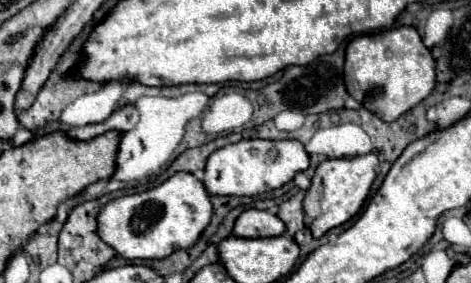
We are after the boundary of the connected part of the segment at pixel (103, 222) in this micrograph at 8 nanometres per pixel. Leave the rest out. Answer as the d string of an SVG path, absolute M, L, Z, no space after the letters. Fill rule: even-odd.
M175 173L161 185L111 199L99 211L99 235L123 259L165 259L177 249L189 249L209 225L213 207L203 183L191 173Z

